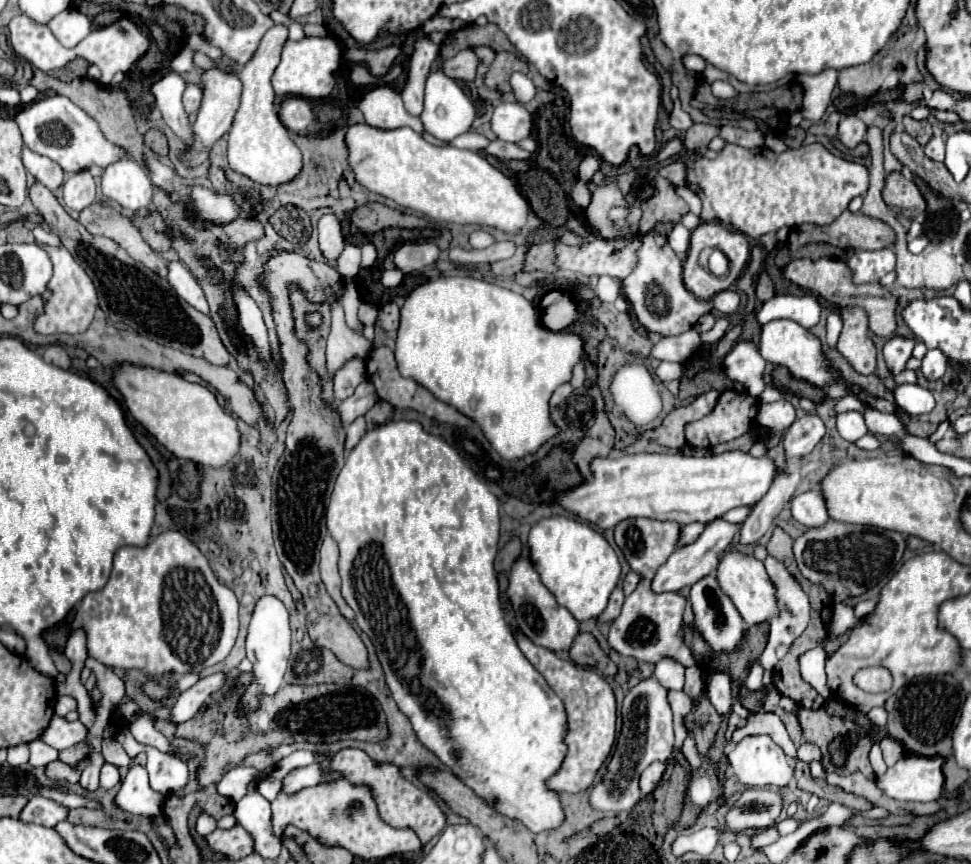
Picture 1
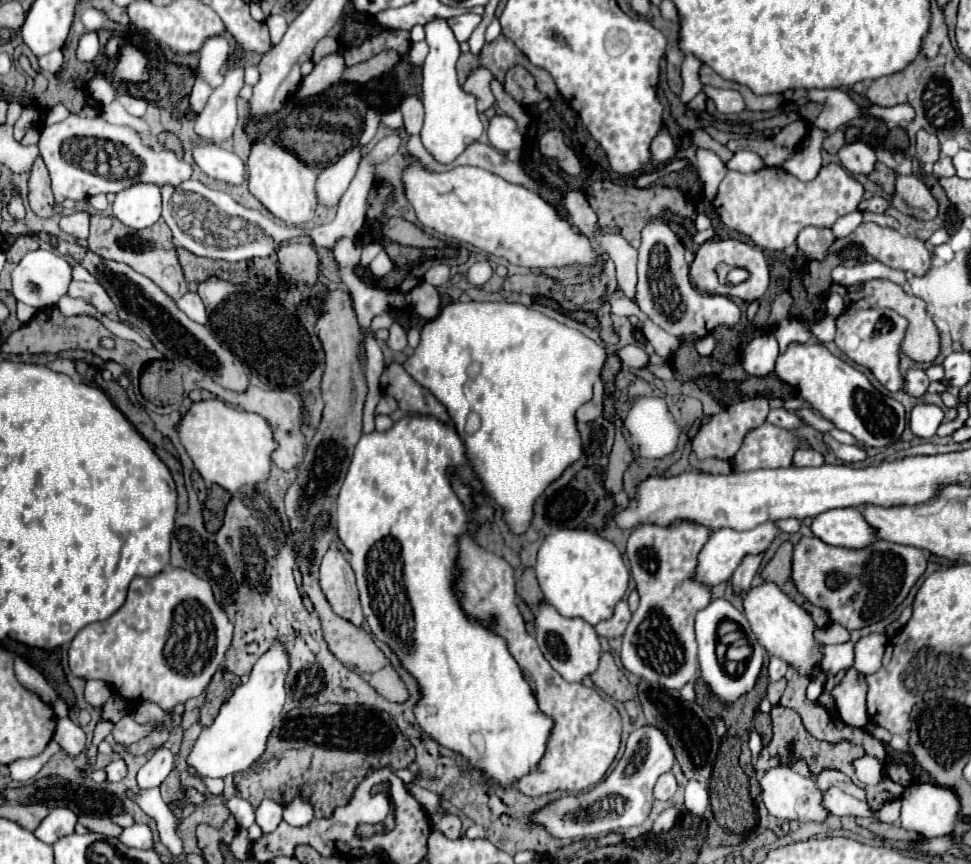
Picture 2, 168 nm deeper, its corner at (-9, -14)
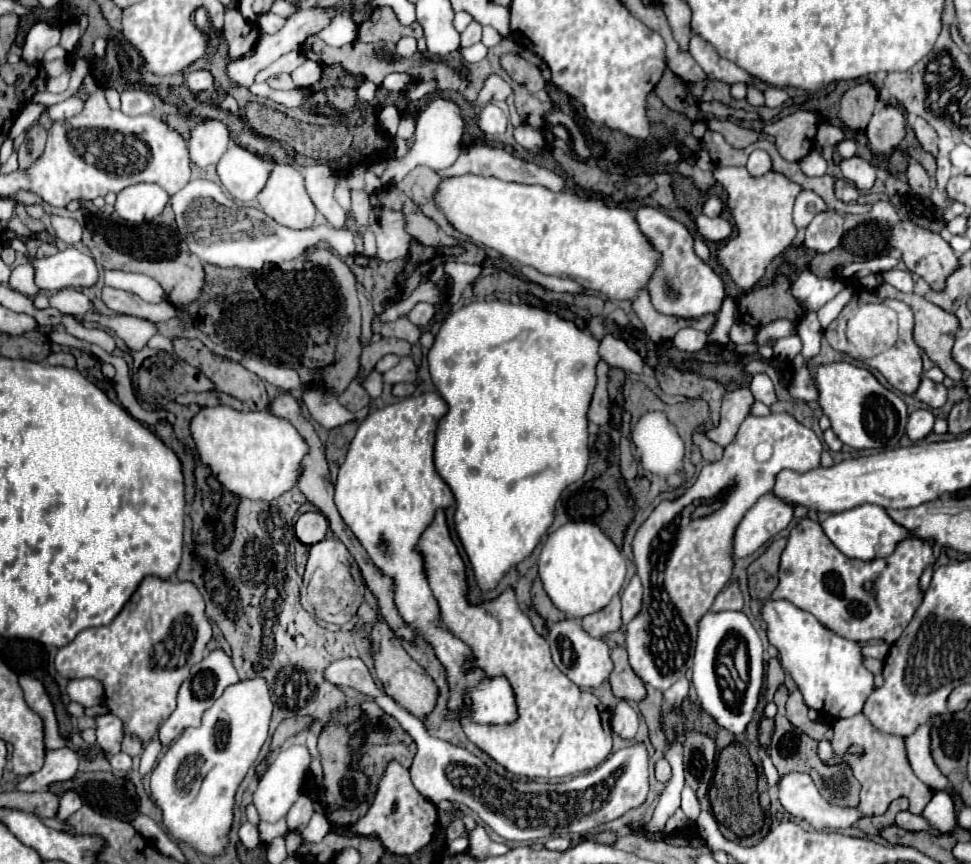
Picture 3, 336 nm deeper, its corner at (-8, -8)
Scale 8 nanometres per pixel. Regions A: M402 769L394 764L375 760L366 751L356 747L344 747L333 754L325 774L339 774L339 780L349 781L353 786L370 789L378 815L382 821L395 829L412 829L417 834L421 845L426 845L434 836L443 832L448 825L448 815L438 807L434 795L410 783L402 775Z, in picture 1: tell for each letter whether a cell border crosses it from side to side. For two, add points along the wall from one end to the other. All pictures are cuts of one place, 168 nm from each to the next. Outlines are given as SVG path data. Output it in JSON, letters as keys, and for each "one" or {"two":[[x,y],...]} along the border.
{"A":"one"}

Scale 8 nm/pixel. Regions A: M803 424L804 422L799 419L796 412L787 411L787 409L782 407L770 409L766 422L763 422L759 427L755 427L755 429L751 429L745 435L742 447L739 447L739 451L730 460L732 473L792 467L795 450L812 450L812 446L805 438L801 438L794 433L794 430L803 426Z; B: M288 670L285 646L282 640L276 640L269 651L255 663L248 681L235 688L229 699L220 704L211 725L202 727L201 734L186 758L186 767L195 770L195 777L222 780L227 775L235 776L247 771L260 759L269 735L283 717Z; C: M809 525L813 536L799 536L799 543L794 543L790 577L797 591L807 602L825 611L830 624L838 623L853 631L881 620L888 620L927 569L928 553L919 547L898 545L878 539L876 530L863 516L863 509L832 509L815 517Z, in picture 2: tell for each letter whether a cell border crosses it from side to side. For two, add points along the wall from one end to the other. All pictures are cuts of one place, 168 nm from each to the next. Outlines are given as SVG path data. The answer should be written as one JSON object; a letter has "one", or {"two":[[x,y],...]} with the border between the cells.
{"A":{"two":[[765,422],[771,422],[776,426],[793,431]]},"B":"one","C":{"two":[[813,536],[818,536],[828,544],[853,549],[862,548],[878,539]]}}

